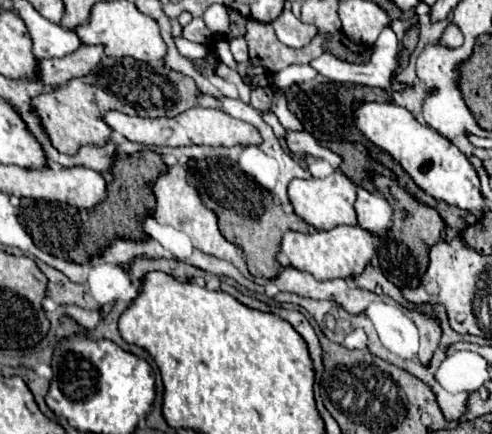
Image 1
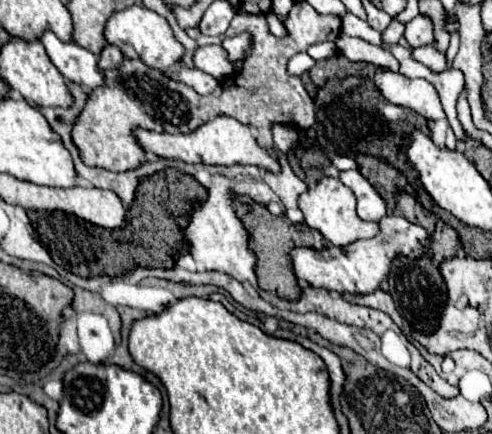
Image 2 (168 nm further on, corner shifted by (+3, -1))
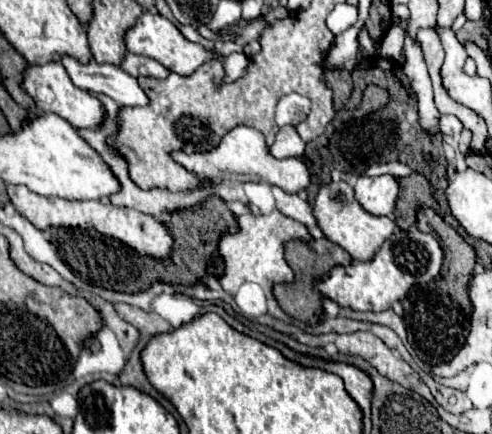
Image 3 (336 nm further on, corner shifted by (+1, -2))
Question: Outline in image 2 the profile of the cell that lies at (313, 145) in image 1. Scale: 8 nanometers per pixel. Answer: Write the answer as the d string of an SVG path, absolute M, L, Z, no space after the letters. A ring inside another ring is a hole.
M343 170L339 172L339 180L353 190L357 196L357 216L361 220L379 222L385 216L385 200L377 194L377 190L359 174L359 170Z

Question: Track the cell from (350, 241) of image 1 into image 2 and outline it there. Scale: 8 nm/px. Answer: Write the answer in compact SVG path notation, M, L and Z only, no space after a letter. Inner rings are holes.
M389 214L379 222L379 234L369 238L369 240L355 240L353 244L347 246L327 246L323 250L313 250L313 248L293 248L291 252L291 262L293 262L293 272L299 280L309 282L315 288L327 288L335 292L373 292L379 288L381 280L389 272L391 258L397 254L405 254L411 258L423 256L427 248L429 236L425 228L419 224L411 224L405 220L401 214Z

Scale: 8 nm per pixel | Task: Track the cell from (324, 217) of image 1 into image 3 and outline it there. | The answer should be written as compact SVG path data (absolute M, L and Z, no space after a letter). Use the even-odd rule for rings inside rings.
M331 181L329 185L323 185L319 189L313 205L313 215L325 237L343 247L357 261L371 261L371 257L375 257L375 253L379 251L379 245L383 245L383 241L387 241L387 237L391 237L397 227L389 217L375 217L367 213L355 199L353 187L345 181Z

